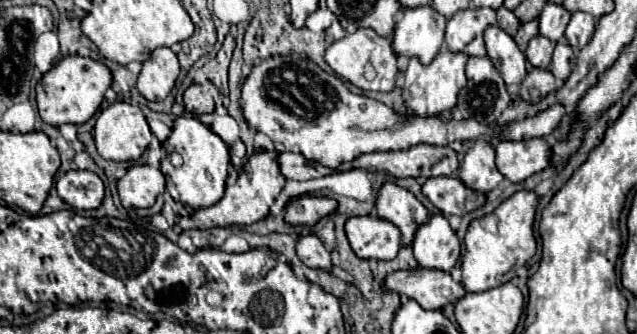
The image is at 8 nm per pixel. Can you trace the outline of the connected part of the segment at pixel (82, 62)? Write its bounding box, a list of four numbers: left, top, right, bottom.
[36,56,113,126]

